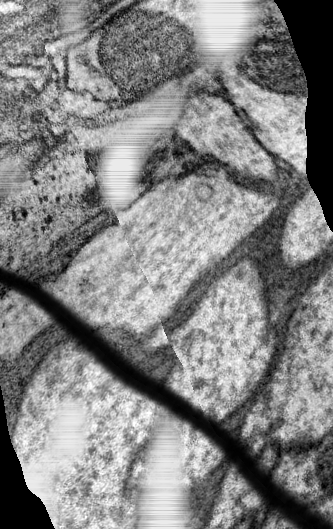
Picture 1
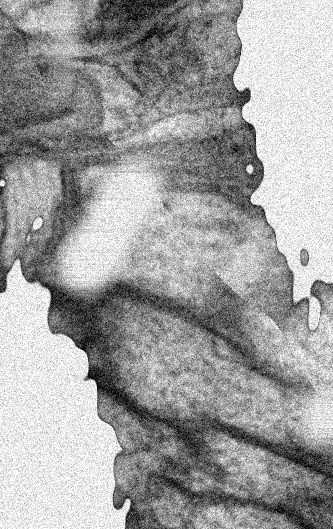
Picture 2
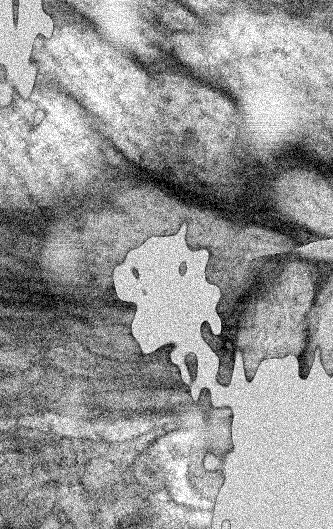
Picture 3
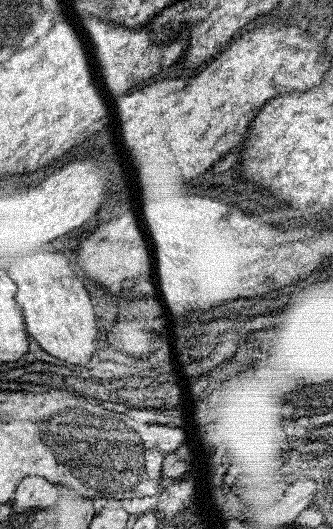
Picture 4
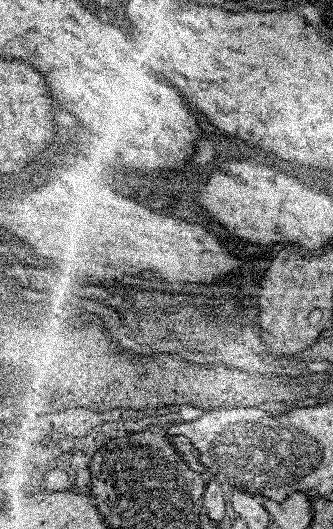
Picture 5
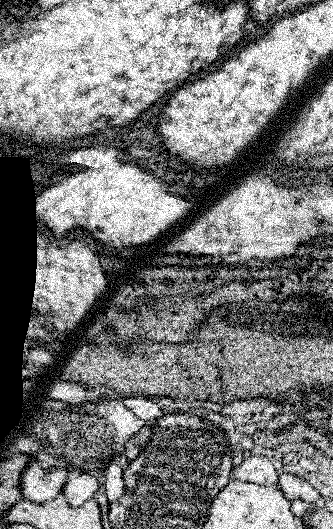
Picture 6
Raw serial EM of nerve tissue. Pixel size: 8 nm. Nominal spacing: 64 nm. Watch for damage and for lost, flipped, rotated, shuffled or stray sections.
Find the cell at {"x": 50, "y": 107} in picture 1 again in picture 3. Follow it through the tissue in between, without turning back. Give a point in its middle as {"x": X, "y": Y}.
{"x": 145, "y": 473}

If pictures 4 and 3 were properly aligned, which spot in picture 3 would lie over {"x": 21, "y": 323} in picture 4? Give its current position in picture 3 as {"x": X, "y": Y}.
{"x": 313, "y": 336}

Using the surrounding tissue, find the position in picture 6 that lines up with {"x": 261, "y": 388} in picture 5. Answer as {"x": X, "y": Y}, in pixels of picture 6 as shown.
{"x": 72, "y": 372}

